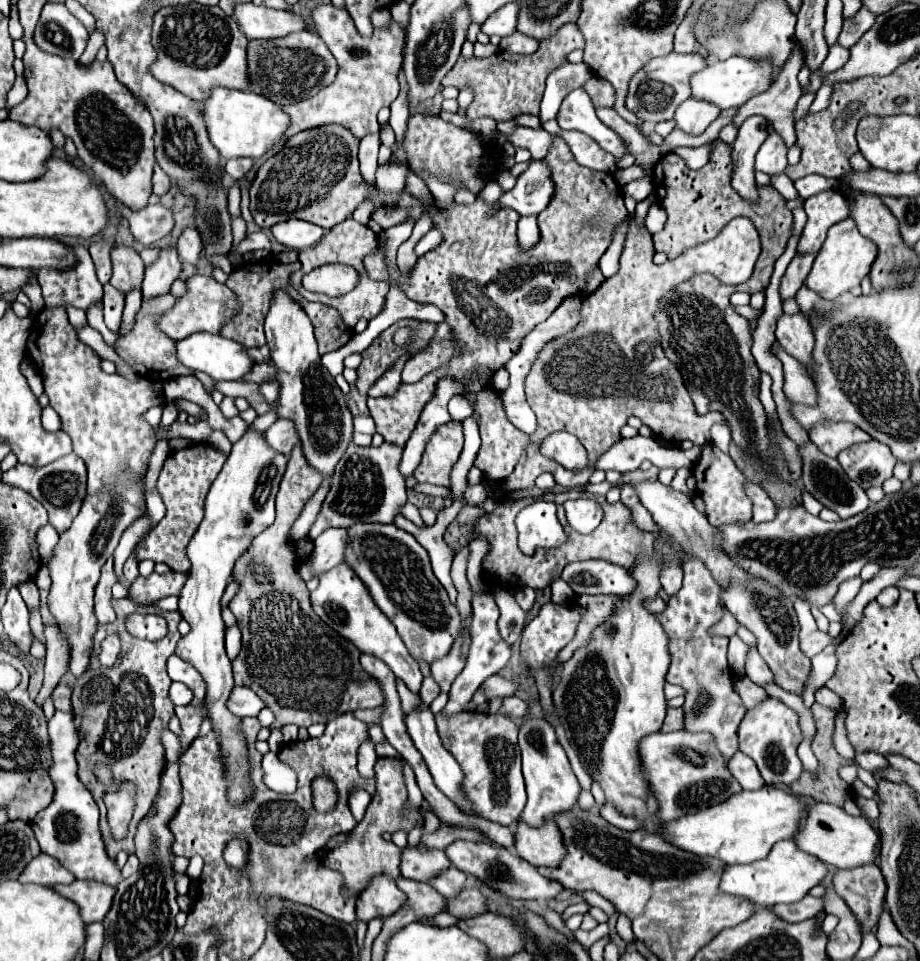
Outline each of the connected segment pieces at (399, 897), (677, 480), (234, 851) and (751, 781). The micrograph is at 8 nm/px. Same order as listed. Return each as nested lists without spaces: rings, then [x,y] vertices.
[[[376,874],[356,900],[356,916],[364,922],[376,916],[386,918],[392,916],[404,902],[406,896],[396,886],[396,880],[386,874]]]
[[[680,468],[678,472],[676,472],[676,476],[674,476],[674,480],[672,480],[672,488],[674,490],[678,490],[678,492],[684,492],[684,494],[688,494],[688,496],[692,496],[690,492],[688,492],[688,488],[686,488],[686,478],[688,476],[692,476],[692,470],[688,470],[688,468]]]
[[[230,840],[230,844],[224,850],[224,860],[232,868],[238,868],[240,870],[248,862],[248,852],[250,852],[250,848],[246,848],[246,842],[244,840]]]
[[[738,752],[730,762],[728,768],[732,772],[732,776],[740,782],[740,786],[744,790],[758,790],[764,786],[764,780],[754,764],[754,760],[750,756],[746,756],[744,752]]]

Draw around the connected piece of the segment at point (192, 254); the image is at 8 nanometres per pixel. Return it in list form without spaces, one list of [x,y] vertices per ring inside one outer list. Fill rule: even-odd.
[[[186,228],[182,232],[182,236],[178,238],[178,254],[180,254],[180,260],[186,262],[186,264],[192,264],[196,266],[198,260],[200,260],[200,252],[202,252],[202,240],[200,240],[200,234],[196,232],[196,228]]]

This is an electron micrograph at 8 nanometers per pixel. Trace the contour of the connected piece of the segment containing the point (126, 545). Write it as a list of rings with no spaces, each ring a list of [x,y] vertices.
[[[144,514],[140,520],[136,520],[136,522],[122,534],[120,544],[118,544],[118,548],[114,550],[114,572],[116,572],[116,578],[118,578],[118,580],[122,578],[122,570],[124,570],[126,558],[130,556],[134,544],[136,544],[136,542],[140,540],[140,536],[144,534],[146,526],[148,526],[148,514]]]

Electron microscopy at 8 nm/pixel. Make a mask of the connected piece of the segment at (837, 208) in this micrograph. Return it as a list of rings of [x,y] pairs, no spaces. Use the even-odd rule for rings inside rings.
[[[826,190],[810,196],[804,202],[808,222],[798,242],[798,252],[818,252],[826,240],[826,232],[832,224],[848,218],[848,202],[842,192]]]

